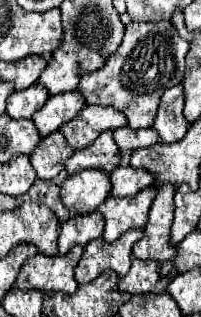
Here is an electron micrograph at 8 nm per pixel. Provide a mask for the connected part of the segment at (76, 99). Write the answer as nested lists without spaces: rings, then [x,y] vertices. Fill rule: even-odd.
[[[78,91],[52,95],[52,97],[48,97],[46,105],[34,113],[32,121],[34,121],[40,137],[46,139],[50,133],[58,131],[64,121],[72,121],[84,105],[86,103]]]

